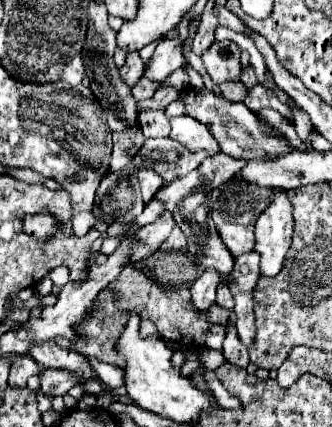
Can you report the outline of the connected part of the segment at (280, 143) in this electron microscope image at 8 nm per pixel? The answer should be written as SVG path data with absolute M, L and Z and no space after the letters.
M205 87L199 89L199 107L195 105L195 89L187 89L183 93L183 103L185 103L185 115L207 125L225 155L231 155L237 159L265 159L267 155L273 155L273 153L287 155L293 151L287 139L279 135L267 121L251 113L243 103L231 103L211 89L205 89Z

